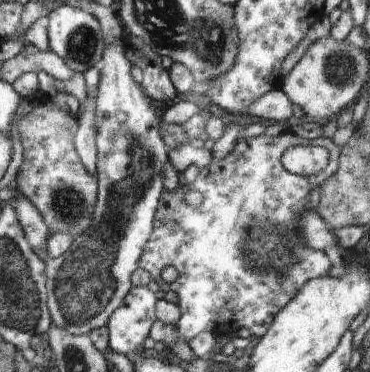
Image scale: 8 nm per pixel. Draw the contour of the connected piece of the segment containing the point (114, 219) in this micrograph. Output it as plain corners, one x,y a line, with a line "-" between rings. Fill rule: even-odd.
125,36
115,45
104,48
105,65
96,95
96,168
98,190
92,224
81,238
71,242
63,255
46,261
46,289
52,325
67,331
72,336
88,334
93,329
107,325
111,314
123,303
132,288
131,274
138,268
143,248
152,232
153,220
159,199
164,192
164,171
168,161
168,150
161,136
161,115
151,104
151,99
142,87
133,80
131,67
125,57
130,40

